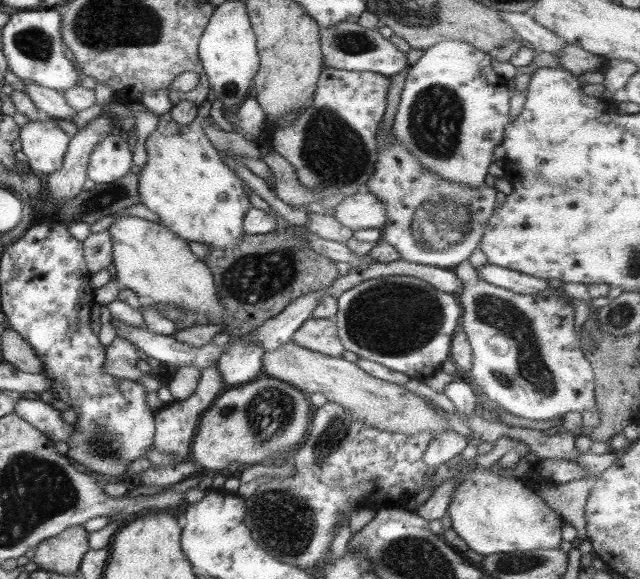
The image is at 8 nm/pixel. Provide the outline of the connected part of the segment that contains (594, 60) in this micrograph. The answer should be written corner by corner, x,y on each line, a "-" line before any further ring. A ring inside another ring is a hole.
567,43
566,47
560,51
560,55
556,56
559,57
560,66
576,77
587,71
604,74
608,71
611,63
599,55
594,55
590,51
582,49
578,45
572,45
572,43

